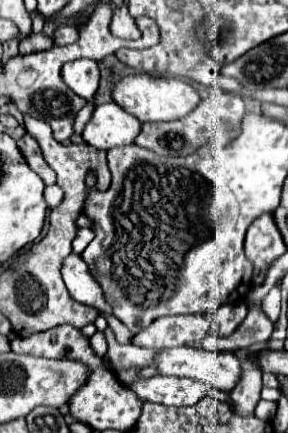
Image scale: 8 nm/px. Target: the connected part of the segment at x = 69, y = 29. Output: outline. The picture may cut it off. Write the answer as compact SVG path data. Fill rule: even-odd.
M59 26L53 32L53 46L67 46L79 38L75 26Z

